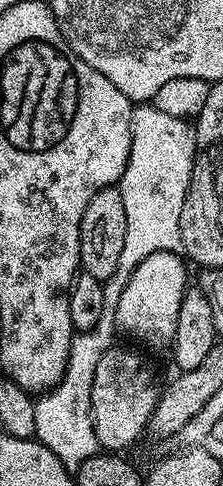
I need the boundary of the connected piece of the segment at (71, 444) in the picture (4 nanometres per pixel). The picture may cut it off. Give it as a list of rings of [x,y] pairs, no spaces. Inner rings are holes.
[[[152,105],[134,106],[131,153],[119,184],[123,210],[127,212],[127,238],[123,240],[119,269],[104,280],[103,317],[99,317],[95,329],[74,334],[63,377],[52,391],[42,394],[35,402],[35,438],[51,449],[51,453],[55,453],[67,468],[75,469],[83,465],[87,457],[98,454],[99,444],[91,417],[91,385],[95,385],[95,369],[99,366],[101,354],[114,346],[115,312],[131,272],[153,253],[181,251],[179,217],[183,213],[183,201],[187,197],[196,156],[197,132],[186,120],[159,113],[159,109]]]

